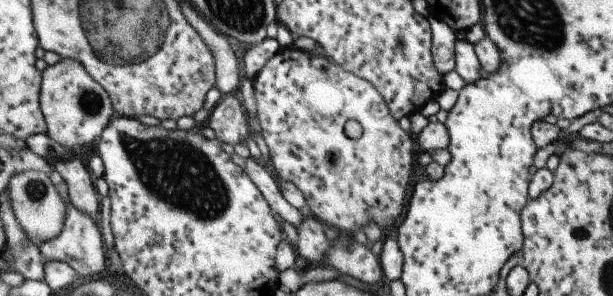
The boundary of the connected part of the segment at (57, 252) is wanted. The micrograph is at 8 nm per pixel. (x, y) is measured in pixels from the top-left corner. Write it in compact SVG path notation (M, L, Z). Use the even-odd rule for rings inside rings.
M55 170L52 173L49 172L48 178L51 180L53 187L57 189L57 193L61 195L61 199L65 201L67 207L65 207L61 231L53 239L43 241L38 250L41 252L44 261L61 261L61 263L67 264L78 276L84 279L99 279L102 274L107 274L108 271L105 269L105 246L95 221L89 219L89 215L85 215L83 211L79 211L79 209L75 209L71 205L67 185L65 185L65 181L61 179L59 173Z

